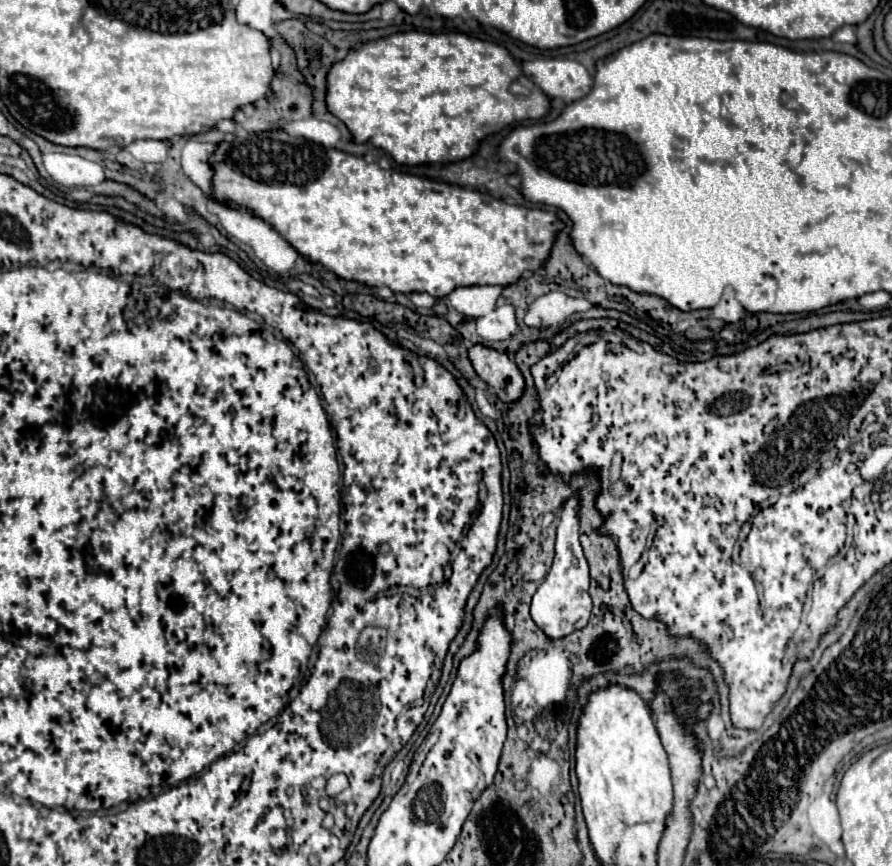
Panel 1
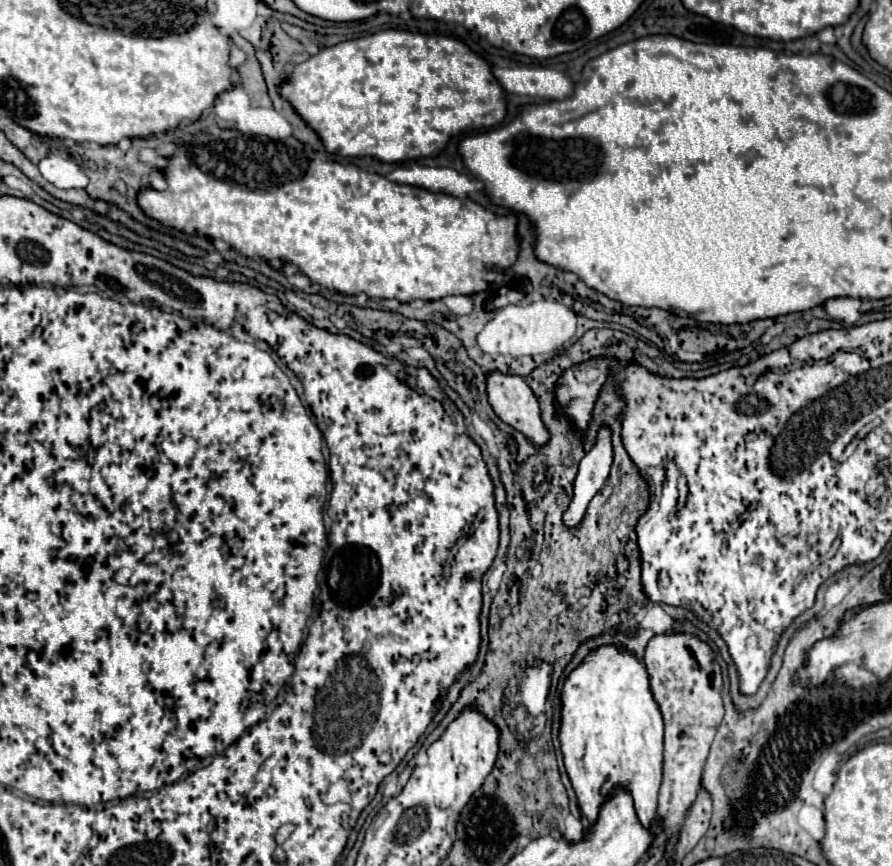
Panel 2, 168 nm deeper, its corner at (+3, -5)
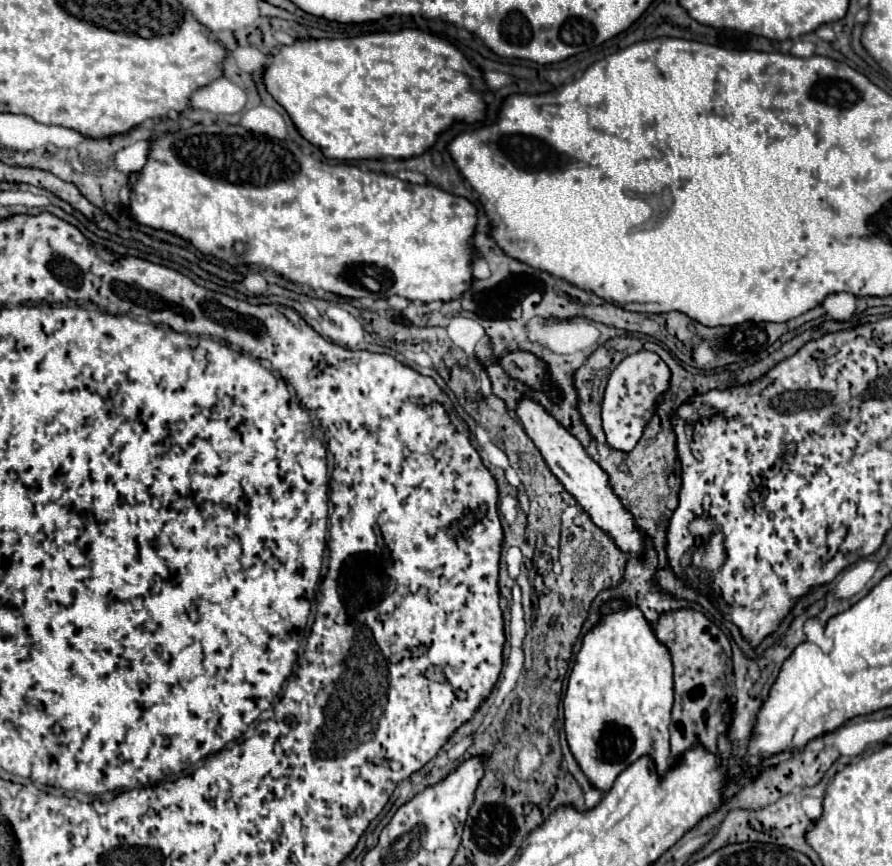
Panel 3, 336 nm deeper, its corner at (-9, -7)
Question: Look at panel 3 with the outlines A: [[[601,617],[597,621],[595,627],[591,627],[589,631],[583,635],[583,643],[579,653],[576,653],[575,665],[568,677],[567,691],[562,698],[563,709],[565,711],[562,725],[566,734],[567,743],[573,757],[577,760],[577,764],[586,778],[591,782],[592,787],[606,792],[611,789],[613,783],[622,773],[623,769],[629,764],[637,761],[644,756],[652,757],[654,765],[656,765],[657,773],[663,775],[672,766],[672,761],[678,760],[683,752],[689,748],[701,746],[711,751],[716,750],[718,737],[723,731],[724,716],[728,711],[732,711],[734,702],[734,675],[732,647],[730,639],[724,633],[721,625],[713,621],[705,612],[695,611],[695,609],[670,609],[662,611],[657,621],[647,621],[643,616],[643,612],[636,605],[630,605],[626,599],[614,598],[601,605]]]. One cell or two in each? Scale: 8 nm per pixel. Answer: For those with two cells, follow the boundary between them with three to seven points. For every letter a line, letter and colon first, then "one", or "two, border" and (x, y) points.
A: two, border (652, 622), (654, 634), (670, 653), (673, 668), (669, 723), (669, 754), (673, 760)

